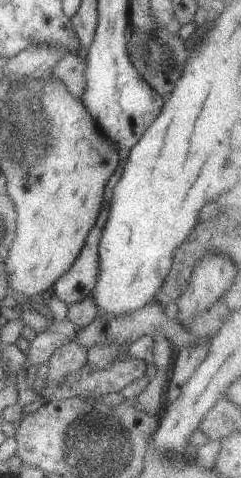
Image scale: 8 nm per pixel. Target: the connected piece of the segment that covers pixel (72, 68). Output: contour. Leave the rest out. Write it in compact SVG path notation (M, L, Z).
M68 51L46 75L62 81L72 96L80 98L86 86L85 68L85 55L81 51Z

